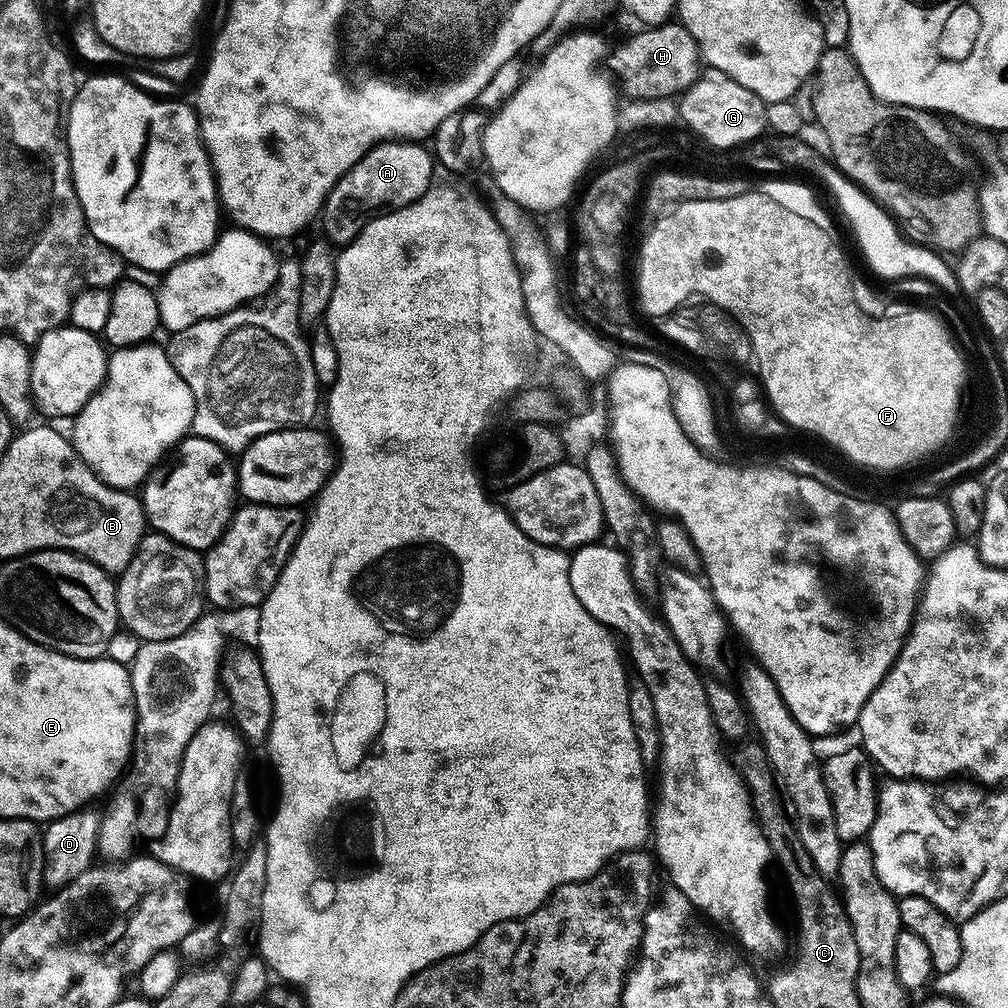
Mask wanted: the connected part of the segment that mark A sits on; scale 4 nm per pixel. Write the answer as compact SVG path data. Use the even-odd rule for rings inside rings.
M385 140L383 144L375 144L325 198L323 235L333 245L349 244L374 218L397 212L422 198L434 182L434 156L424 146L411 140Z

